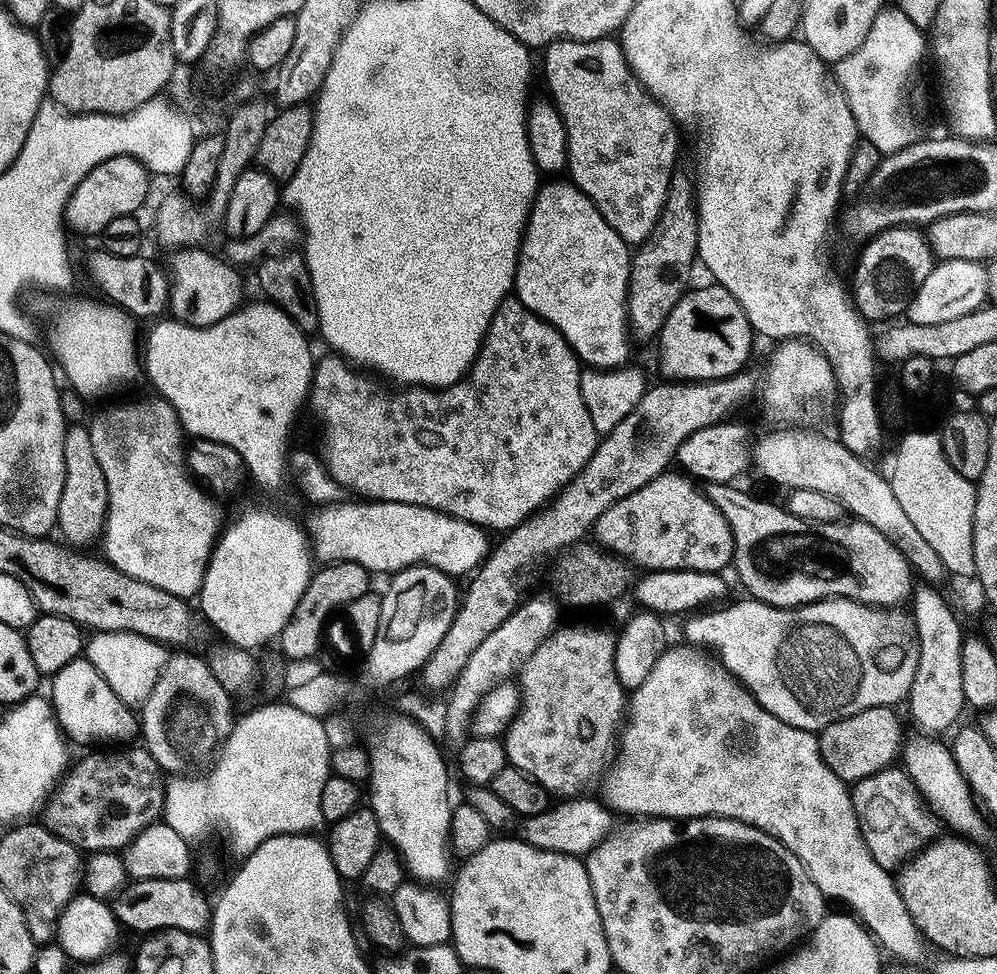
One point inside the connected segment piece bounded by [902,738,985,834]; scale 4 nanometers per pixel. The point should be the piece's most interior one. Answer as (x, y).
(929, 763)

